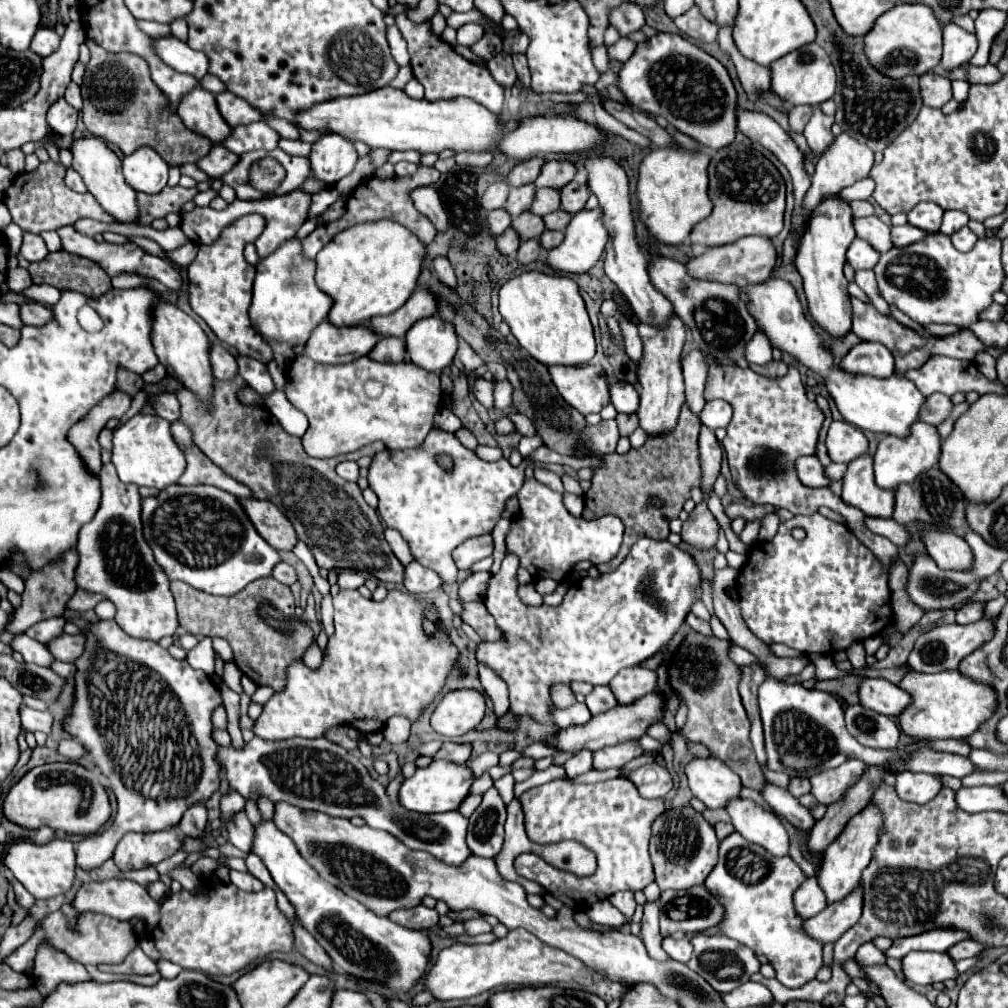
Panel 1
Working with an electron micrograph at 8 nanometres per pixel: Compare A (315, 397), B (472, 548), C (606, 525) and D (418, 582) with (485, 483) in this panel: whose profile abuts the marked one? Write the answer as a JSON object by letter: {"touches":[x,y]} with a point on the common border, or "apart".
{"A":{"touches":[410,447]},"B":{"touches":[462,543]},"C":{"touches":[520,487]},"D":{"touches":[430,570]}}

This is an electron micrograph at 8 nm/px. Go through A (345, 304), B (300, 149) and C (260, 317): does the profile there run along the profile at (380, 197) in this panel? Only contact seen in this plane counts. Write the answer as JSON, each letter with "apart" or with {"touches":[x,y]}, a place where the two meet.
{"A":{"touches":[371,222]},"B":"apart","C":{"touches":[302,252]}}

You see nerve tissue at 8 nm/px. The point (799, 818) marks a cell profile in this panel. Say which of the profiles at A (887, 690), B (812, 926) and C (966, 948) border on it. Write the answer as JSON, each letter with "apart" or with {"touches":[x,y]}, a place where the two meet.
{"A":"apart","B":"apart","C":"apart"}

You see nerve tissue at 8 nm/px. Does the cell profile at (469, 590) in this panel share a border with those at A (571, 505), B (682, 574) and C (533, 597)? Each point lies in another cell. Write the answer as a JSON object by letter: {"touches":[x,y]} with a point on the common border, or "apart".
{"A":"apart","B":{"touches":[486,587]},"C":"apart"}

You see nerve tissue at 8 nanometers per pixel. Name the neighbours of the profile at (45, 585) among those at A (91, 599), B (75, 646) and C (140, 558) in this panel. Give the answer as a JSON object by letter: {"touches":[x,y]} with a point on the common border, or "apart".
{"A":{"touches":[69,598]},"B":"apart","C":{"touches":[75,568]}}

